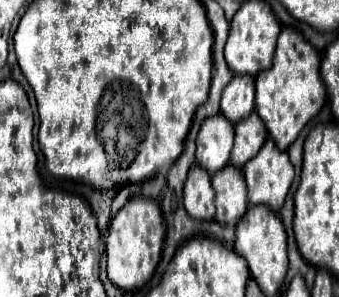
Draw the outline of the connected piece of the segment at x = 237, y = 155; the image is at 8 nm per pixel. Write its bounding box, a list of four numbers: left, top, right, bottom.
[231,113,269,169]

